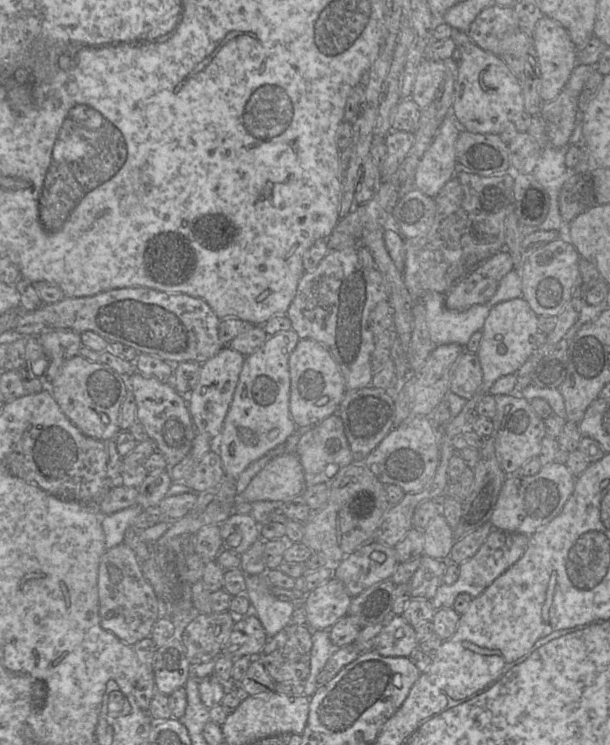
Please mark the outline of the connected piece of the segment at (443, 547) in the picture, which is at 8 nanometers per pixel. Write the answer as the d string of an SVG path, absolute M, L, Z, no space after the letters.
M437 514L423 530L423 554L436 560L449 560L454 544L453 533L443 514Z

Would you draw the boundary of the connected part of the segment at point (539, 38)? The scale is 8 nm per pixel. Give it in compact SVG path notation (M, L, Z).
M543 16L536 23L533 44L537 53L540 68L540 84L538 92L544 102L554 100L565 87L577 63L576 50L568 32L558 22Z

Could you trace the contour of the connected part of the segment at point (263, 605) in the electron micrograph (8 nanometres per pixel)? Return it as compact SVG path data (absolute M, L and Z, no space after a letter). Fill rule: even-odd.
M266 573L264 576L245 575L245 581L245 594L251 603L251 614L255 614L259 618L268 638L275 636L283 628L292 624L292 613L296 605L302 604L293 604L274 597L271 593L271 587L273 587L273 585L267 580Z

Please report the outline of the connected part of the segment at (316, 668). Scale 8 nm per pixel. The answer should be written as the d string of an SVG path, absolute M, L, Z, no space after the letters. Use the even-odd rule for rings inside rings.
M329 630L312 631L310 674L305 682L305 695L311 697L318 688L317 677L338 648L331 642Z

